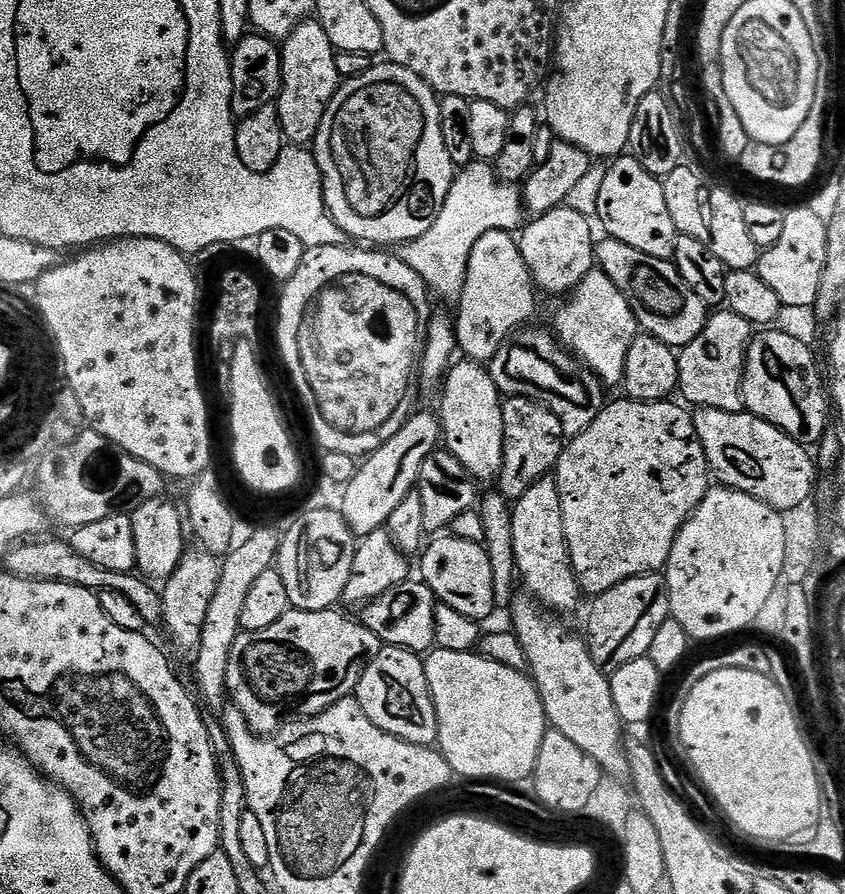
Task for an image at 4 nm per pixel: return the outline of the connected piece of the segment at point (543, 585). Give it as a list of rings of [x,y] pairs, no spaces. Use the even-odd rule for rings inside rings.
[[[555,475],[543,476],[522,498],[518,498],[511,505],[512,508],[512,556],[516,559],[516,568],[520,571],[520,576],[524,579],[524,584],[533,592],[531,595],[545,609],[551,610],[556,614],[572,612],[580,604],[582,593],[580,584],[576,581],[576,575],[570,562],[570,550],[566,546],[566,534],[562,526],[562,502],[558,494]]]

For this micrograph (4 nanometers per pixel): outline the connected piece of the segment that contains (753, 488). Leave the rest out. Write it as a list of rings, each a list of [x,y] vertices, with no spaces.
[[[713,407],[696,408],[692,421],[707,455],[709,471],[719,485],[750,494],[782,514],[811,499],[818,476],[815,459],[807,447],[776,426],[746,410],[732,412]]]

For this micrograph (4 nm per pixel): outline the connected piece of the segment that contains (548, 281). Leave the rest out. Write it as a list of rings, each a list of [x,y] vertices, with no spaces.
[[[567,206],[541,213],[530,220],[523,225],[518,243],[522,258],[532,275],[532,283],[541,293],[549,292],[552,296],[563,297],[577,288],[582,278],[586,278],[586,274],[594,267],[593,221]]]

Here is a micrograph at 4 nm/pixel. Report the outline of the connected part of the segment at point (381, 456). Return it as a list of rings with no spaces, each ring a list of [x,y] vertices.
[[[416,412],[401,423],[394,438],[378,446],[378,450],[368,453],[363,463],[352,473],[352,481],[343,485],[344,497],[338,503],[338,510],[357,537],[363,538],[387,525],[394,510],[419,485],[422,462],[426,462],[426,458],[437,451],[441,440],[439,419],[433,413],[431,416],[428,412]]]

